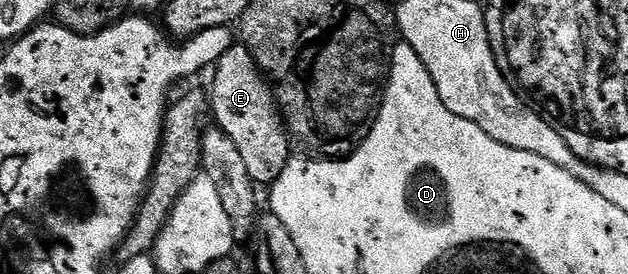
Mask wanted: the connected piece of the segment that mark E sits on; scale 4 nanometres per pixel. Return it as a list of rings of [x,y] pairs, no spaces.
[[[234,44],[229,50],[222,52],[222,56],[216,62],[211,74],[210,114],[215,125],[219,126],[222,132],[226,132],[226,136],[230,136],[230,140],[234,140],[243,162],[246,163],[246,169],[250,171],[250,180],[254,180],[257,187],[271,187],[272,183],[278,180],[278,176],[282,176],[288,163],[290,135],[284,124],[280,103],[272,93],[272,87],[267,77],[260,71],[260,66],[254,60],[254,56],[242,44]]]

